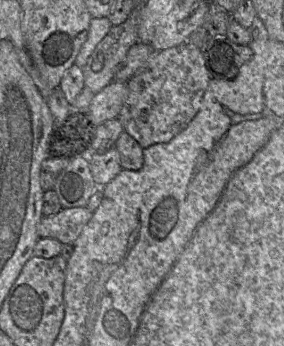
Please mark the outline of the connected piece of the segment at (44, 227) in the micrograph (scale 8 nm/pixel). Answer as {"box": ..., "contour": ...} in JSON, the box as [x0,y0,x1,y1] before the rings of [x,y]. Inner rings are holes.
{"box":[38,206,92,245],"contour":[[[86,206],[61,208],[56,214],[42,216],[38,224],[38,235],[73,245],[92,214]]]}

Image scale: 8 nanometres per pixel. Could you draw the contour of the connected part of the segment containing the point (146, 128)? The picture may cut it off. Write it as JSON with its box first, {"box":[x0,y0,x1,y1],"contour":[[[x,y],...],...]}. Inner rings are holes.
{"box":[117,42,209,149],"contour":[[[185,42],[156,52],[127,82],[127,96],[117,118],[143,149],[169,142],[197,113],[209,80],[199,48]]]}

